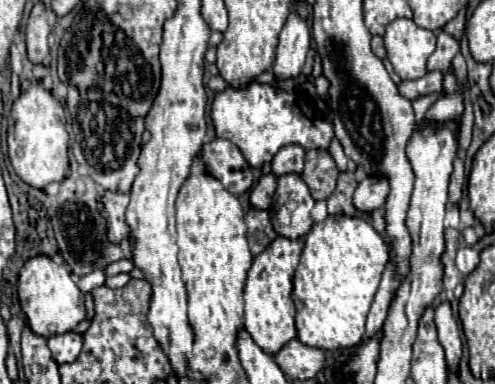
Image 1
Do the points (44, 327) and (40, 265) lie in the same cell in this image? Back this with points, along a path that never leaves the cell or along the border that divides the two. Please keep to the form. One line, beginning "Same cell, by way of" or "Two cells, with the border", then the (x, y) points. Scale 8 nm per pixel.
Same cell, by way of (41, 296)

